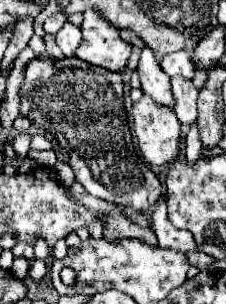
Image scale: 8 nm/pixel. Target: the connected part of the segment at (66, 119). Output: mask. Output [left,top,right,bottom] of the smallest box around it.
[21,57,161,211]

